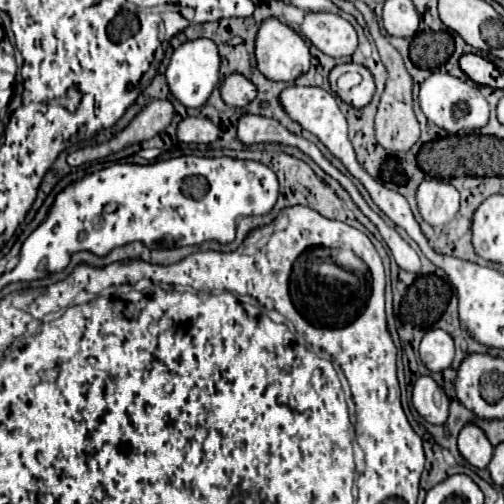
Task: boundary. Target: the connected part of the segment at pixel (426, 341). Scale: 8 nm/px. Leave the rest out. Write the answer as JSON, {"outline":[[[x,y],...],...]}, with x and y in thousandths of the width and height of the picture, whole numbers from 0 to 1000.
{"outline":[[[849,657],[833,681],[833,712],[857,740],[889,732],[901,712],[901,677],[885,657]]]}

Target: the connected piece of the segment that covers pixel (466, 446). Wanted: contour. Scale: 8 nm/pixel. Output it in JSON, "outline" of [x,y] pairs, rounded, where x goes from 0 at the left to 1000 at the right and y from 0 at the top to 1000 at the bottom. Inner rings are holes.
{"outline":[[[925,843],[909,867],[909,895],[937,927],[964,931],[976,911],[980,887],[972,883],[972,875],[964,871],[964,863],[952,847]]]}

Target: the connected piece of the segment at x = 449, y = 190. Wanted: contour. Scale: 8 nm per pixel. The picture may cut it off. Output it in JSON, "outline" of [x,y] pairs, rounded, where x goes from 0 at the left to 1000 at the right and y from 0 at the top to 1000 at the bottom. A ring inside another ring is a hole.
{"outline":[[[877,355],[837,359],[825,383],[825,399],[837,435],[861,454],[877,454],[885,442],[893,442],[913,411],[909,379]]]}

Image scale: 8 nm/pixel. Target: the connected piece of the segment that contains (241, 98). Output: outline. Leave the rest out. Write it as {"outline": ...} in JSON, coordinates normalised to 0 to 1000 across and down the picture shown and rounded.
{"outline":[[[472,145],[448,153],[448,161],[437,173],[437,185],[440,185],[444,204],[456,212],[484,212],[508,192],[500,161],[492,161],[488,153],[480,153]]]}

